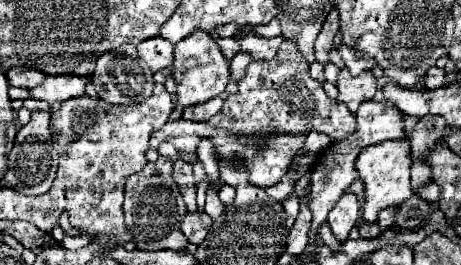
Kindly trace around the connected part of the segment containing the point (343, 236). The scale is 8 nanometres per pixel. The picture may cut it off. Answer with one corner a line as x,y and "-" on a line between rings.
345,194
339,198
339,202
329,212
329,226
339,242
345,242
349,238
349,232
359,220
359,202
353,194

